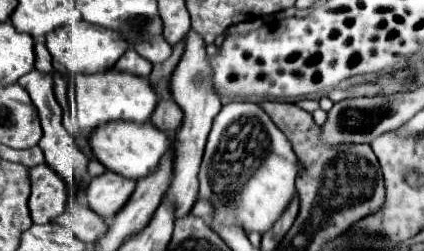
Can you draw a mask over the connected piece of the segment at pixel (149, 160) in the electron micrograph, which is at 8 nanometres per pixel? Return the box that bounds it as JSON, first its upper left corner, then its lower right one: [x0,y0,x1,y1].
[89,121,171,181]

